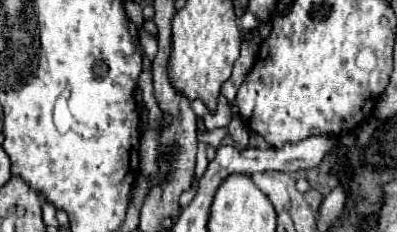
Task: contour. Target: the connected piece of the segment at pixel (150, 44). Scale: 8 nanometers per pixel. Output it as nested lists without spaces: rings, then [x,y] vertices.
[[[139,26],[139,36],[141,36],[141,48],[145,52],[145,56],[149,58],[149,62],[155,60],[155,54],[157,54],[157,40],[153,34],[149,34],[145,30],[145,26]]]

